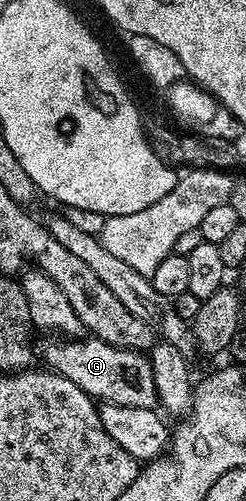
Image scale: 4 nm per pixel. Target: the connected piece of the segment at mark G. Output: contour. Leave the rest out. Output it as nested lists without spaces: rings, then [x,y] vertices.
[[[93,336],[50,340],[46,346],[46,362],[53,373],[72,380],[76,388],[99,403],[136,406],[155,401],[152,364],[145,353],[137,350],[124,350]]]

